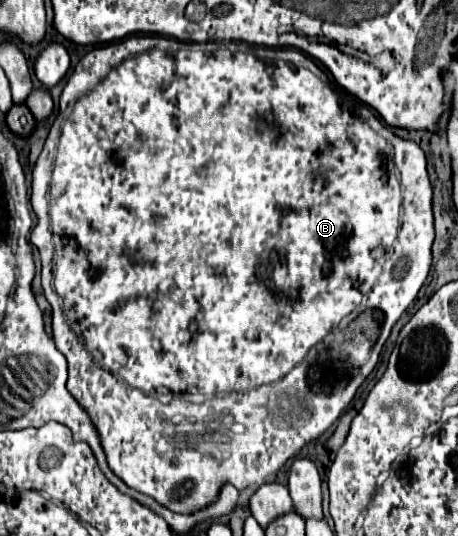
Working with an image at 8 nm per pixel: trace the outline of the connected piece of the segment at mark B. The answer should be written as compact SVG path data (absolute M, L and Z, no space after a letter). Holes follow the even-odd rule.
M132 35L108 47L96 47L80 59L68 79L60 105L72 107L72 113L56 121L60 129L48 135L34 171L32 207L36 209L38 225L30 241L40 253L41 284L52 305L54 341L68 359L68 391L98 431L108 467L130 489L150 495L174 513L190 515L212 505L226 483L238 491L262 483L266 477L278 473L288 459L294 459L306 443L326 433L348 409L358 387L375 369L394 323L416 299L432 265L432 185L426 173L424 151L414 141L396 137L358 99L340 101L332 83L320 73L312 73L318 69L312 59L307 57L304 61L304 54L293 48L264 47L264 57L258 57L248 49L238 51L228 45L212 45L210 53L204 45L196 49L196 45L154 35ZM78 85L84 87L78 91ZM362 291L366 291L363 299ZM360 303L363 310L378 311L378 325L384 329L378 331L378 337L372 333L374 329L368 329L368 311L358 313L356 307ZM336 371L348 371L348 375L336 375ZM190 387L198 393L188 393L189 401L185 395L181 401L172 399L173 393L184 393Z

